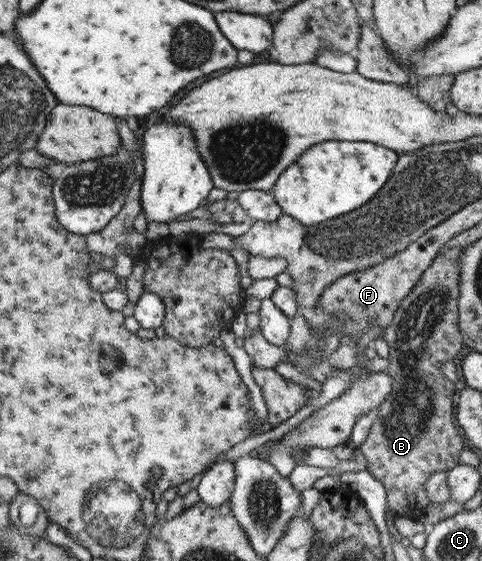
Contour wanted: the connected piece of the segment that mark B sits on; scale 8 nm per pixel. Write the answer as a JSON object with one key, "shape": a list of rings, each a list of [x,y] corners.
{"shape":[[[466,246],[438,252],[410,293],[400,301],[396,312],[382,331],[381,337],[388,346],[388,365],[383,371],[391,377],[391,388],[373,412],[375,418],[369,428],[368,437],[356,451],[364,456],[368,473],[384,487],[385,505],[393,517],[420,519],[430,503],[424,489],[428,476],[452,469],[458,464],[458,455],[464,449],[464,439],[452,415],[451,395],[454,393],[454,381],[441,374],[440,367],[445,361],[451,361],[465,351],[457,328],[457,261]]]}

